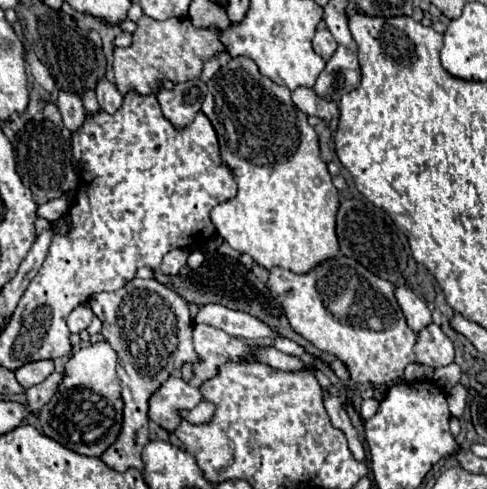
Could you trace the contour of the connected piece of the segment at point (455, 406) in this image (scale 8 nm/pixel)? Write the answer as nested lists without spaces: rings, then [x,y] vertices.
[[[457,384],[448,394],[448,406],[451,410],[451,416],[459,418],[467,406],[468,391],[463,388],[463,385]]]

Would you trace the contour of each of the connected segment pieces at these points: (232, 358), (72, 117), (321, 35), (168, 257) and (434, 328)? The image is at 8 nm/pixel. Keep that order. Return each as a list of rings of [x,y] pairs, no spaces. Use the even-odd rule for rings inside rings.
[[[195,324],[193,344],[199,360],[193,364],[191,386],[201,386],[205,380],[217,376],[225,362],[251,362],[253,346],[241,338],[229,336],[209,324]]]
[[[59,92],[59,112],[63,116],[63,124],[69,132],[77,132],[81,128],[81,124],[85,122],[85,110],[83,110],[83,102],[77,94],[71,92]]]
[[[317,30],[315,38],[313,38],[313,50],[325,60],[329,60],[333,56],[333,52],[337,52],[337,42],[329,30]]]
[[[177,248],[177,250],[171,250],[165,254],[163,258],[163,264],[161,264],[161,272],[163,274],[169,274],[169,276],[175,276],[179,274],[179,270],[187,264],[187,250],[183,248]]]
[[[431,324],[417,334],[415,354],[417,354],[417,364],[429,366],[433,370],[449,366],[455,358],[453,342],[443,334],[443,330],[437,324]]]

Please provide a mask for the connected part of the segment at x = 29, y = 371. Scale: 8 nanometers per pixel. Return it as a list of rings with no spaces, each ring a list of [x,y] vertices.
[[[39,360],[39,362],[31,362],[31,364],[25,364],[21,366],[15,376],[17,376],[17,382],[29,390],[31,386],[37,386],[41,384],[41,380],[45,380],[47,376],[53,374],[53,362],[51,360]]]

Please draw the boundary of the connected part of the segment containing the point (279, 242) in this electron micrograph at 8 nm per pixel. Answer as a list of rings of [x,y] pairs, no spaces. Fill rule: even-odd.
[[[237,56],[237,58],[231,58],[229,64],[225,68],[221,68],[209,82],[207,82],[209,90],[207,90],[207,96],[203,100],[203,114],[211,120],[215,132],[217,132],[217,138],[219,138],[219,146],[221,146],[221,158],[223,162],[231,168],[235,180],[237,180],[237,186],[239,186],[239,192],[233,200],[227,200],[219,206],[215,206],[211,210],[211,220],[217,228],[217,232],[223,236],[223,240],[227,240],[227,244],[237,250],[237,252],[245,252],[249,254],[259,266],[263,268],[285,268],[289,272],[311,272],[313,268],[317,268],[317,264],[321,264],[321,260],[329,260],[329,256],[339,256],[339,242],[337,242],[337,234],[335,234],[335,214],[337,214],[337,208],[339,208],[339,194],[337,194],[337,188],[333,186],[331,182],[331,176],[329,176],[329,170],[327,170],[327,164],[321,160],[321,154],[319,154],[319,140],[317,140],[317,132],[307,124],[307,116],[291,102],[291,92],[285,88],[285,86],[279,86],[279,84],[273,84],[267,76],[261,76],[257,64],[253,64],[253,60],[249,60],[247,56]]]

